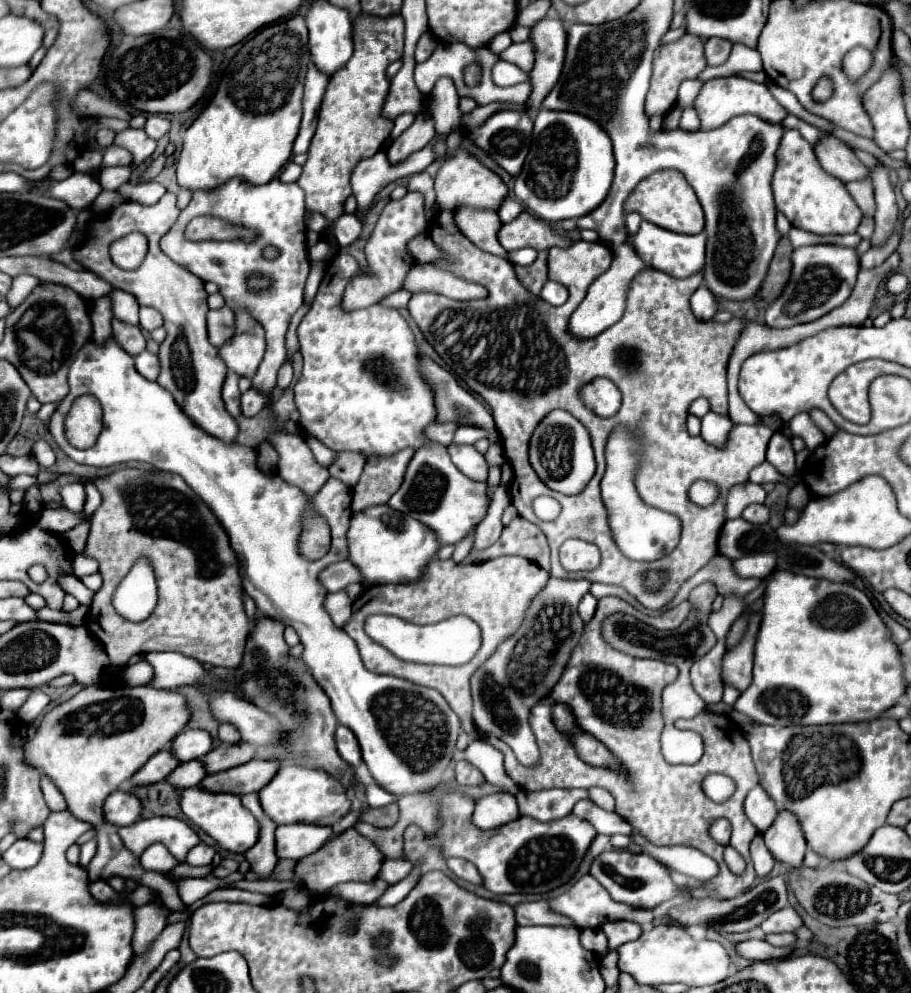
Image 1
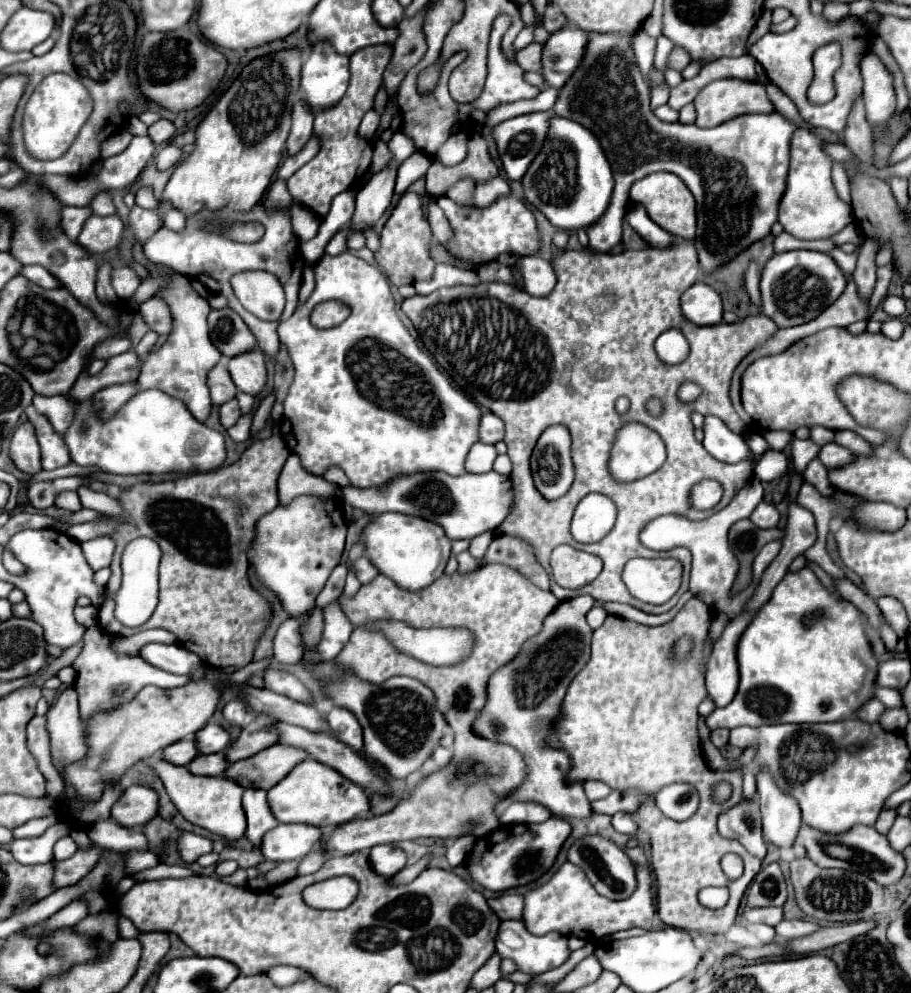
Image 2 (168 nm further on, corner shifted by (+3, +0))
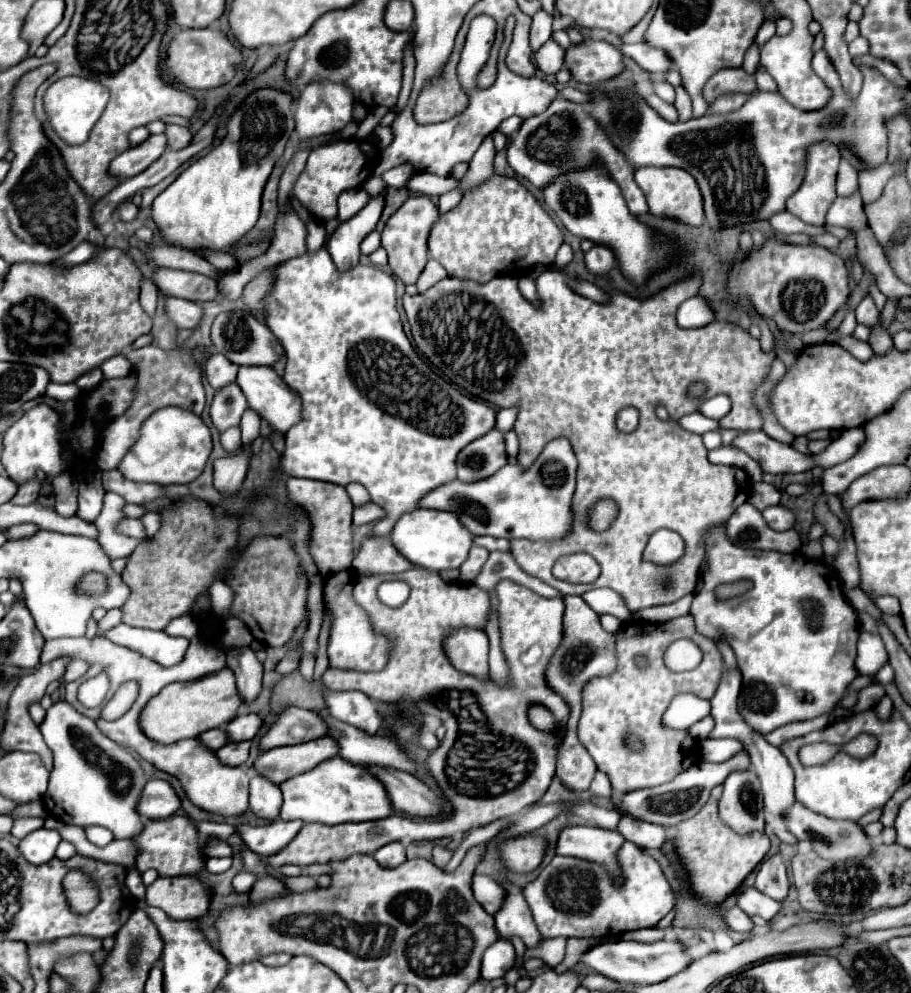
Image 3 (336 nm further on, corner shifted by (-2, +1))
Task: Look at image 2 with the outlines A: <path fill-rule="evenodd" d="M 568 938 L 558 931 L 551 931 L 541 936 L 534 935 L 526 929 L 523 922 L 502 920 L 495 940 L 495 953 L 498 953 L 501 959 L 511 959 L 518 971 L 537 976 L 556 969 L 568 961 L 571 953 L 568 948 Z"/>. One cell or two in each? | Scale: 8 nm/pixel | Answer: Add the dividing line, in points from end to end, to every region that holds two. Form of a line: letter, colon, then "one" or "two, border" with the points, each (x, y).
A: one

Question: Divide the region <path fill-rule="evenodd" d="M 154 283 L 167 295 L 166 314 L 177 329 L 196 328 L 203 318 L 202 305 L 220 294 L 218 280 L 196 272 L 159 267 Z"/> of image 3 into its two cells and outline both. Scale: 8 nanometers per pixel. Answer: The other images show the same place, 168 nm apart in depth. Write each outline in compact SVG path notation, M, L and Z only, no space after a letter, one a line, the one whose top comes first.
M159 267L154 274L158 291L199 304L216 300L220 294L218 280L196 272Z
M174 296L166 297L166 314L177 329L194 329L203 318L202 304Z

